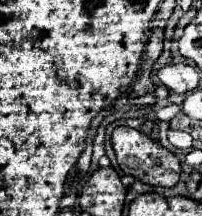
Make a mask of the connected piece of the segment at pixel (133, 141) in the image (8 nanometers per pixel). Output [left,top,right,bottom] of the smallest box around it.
[111,126,181,188]

